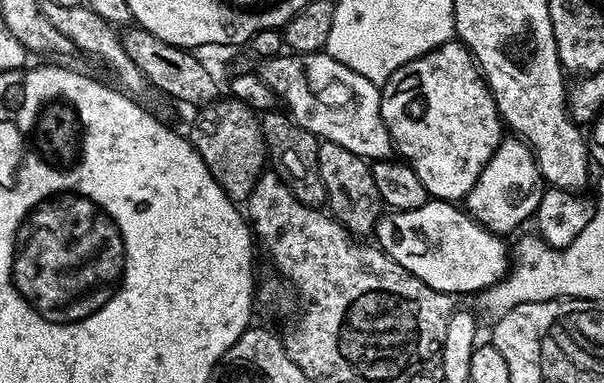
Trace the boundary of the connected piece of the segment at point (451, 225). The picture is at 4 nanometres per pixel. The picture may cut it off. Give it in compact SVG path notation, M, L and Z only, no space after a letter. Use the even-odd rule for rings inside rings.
M431 198L415 211L391 210L383 214L376 223L374 239L380 250L407 272L432 289L453 297L458 297L460 293L472 295L483 291L503 279L510 266L510 253L504 245L505 240L485 229L451 200Z

